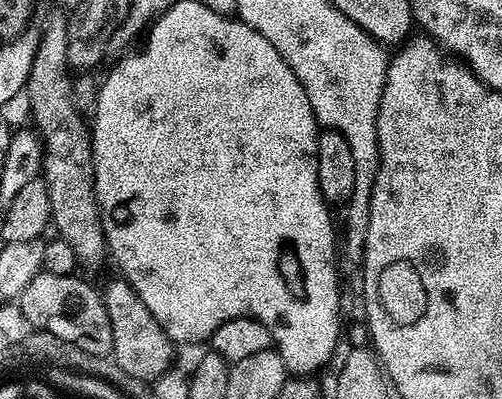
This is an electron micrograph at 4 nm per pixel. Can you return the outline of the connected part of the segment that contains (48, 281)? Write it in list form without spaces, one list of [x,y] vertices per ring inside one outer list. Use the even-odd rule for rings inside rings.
[[[41,271],[28,285],[25,291],[19,295],[18,304],[29,328],[38,331],[49,331],[60,337],[62,341],[78,345],[78,349],[84,349],[94,355],[111,356],[112,334],[110,333],[110,317],[106,317],[106,305],[101,292],[96,291],[84,279],[79,279],[79,274],[59,275],[58,273],[46,273]]]

